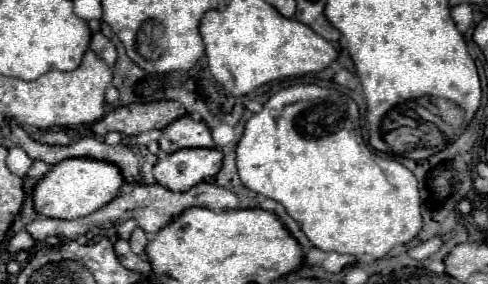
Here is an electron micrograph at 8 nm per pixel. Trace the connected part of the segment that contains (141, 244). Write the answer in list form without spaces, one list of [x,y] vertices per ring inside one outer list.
[[[136,228],[134,232],[132,232],[132,236],[130,236],[130,248],[132,248],[132,252],[136,254],[136,256],[146,256],[144,254],[144,248],[146,248],[146,244],[148,244],[148,236],[146,236],[146,232],[142,232],[142,228]]]

